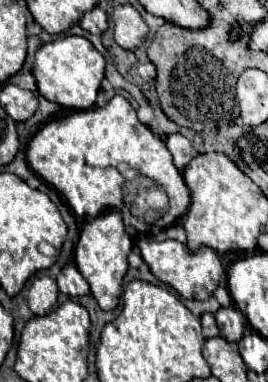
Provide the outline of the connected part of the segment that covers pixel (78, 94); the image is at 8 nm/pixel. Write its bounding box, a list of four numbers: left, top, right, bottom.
[32,35,104,109]

